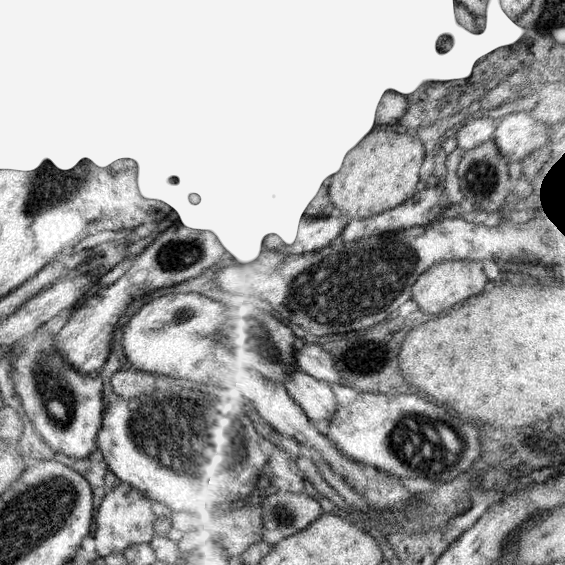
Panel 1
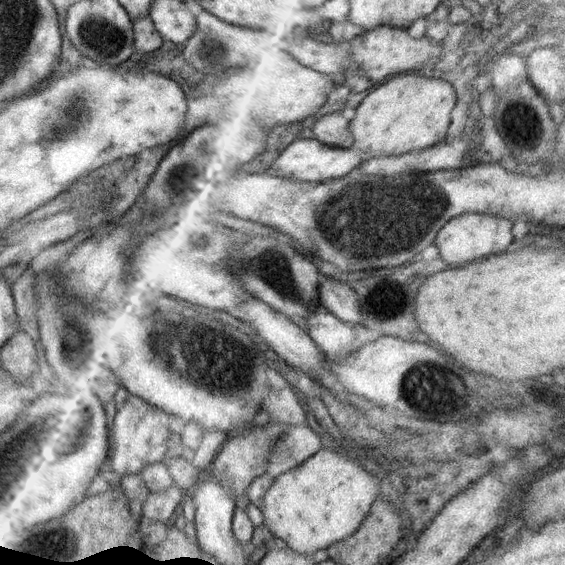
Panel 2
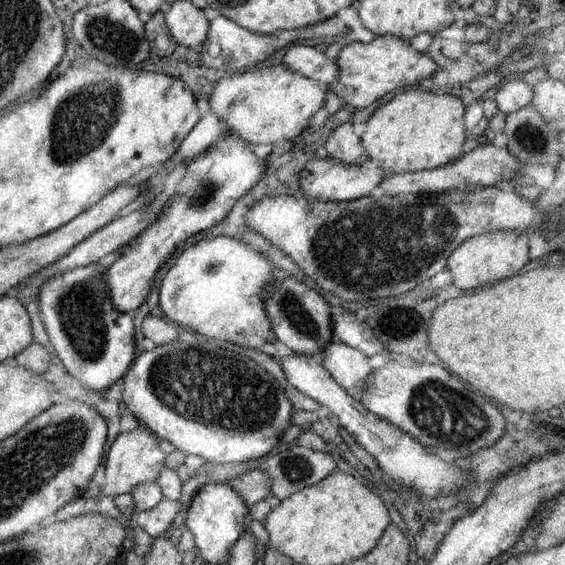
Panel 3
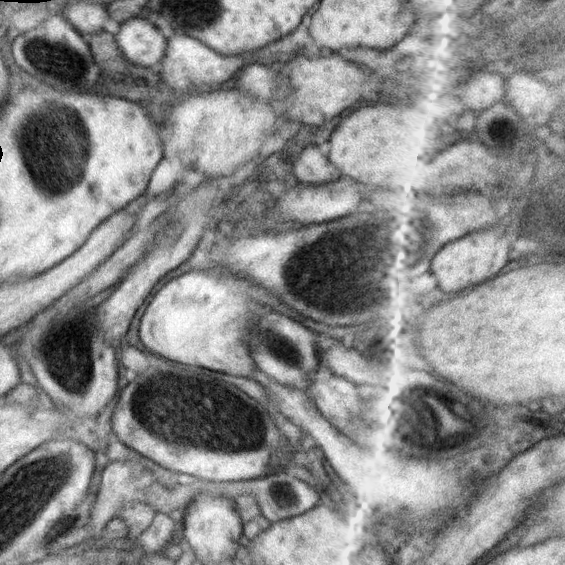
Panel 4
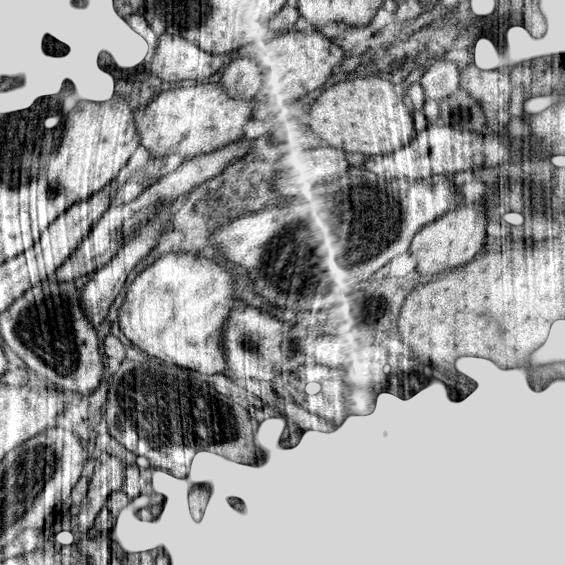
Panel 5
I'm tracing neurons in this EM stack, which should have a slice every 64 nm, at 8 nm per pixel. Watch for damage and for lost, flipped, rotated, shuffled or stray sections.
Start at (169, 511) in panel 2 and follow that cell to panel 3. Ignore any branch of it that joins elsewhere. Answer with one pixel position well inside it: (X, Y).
(156, 521)

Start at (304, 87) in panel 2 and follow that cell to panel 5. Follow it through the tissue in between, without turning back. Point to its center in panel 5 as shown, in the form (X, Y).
(199, 119)

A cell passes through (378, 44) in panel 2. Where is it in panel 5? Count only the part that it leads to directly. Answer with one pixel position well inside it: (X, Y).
(296, 63)

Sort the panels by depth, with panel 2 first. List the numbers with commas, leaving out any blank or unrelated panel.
2, 1, 3, 4, 5

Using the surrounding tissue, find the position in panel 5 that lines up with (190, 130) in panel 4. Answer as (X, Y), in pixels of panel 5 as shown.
(174, 119)

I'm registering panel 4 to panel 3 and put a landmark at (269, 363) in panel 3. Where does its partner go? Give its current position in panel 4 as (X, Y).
(249, 388)

